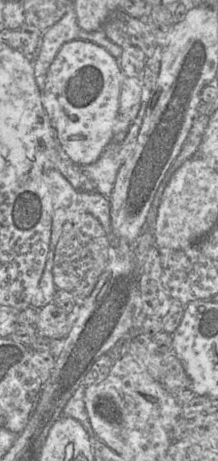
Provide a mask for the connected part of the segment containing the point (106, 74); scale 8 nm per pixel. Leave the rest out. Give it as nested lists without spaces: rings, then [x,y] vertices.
[[[81,39],[64,43],[51,63],[41,101],[59,147],[74,163],[94,163],[111,143],[119,108],[121,75],[119,58]]]

